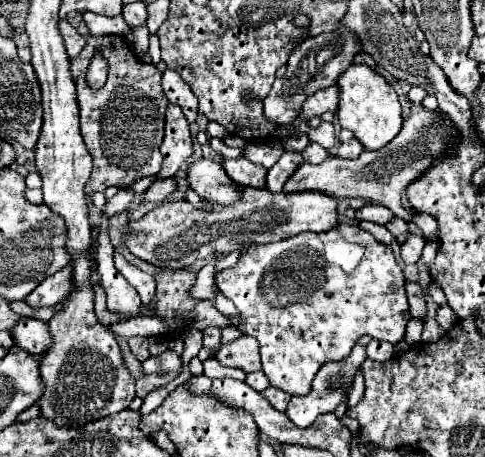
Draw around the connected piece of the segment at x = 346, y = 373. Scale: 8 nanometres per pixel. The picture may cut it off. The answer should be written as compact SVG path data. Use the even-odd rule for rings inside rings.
M356 344L346 360L334 362L334 364L324 364L324 368L318 370L318 376L316 376L314 382L312 382L310 394L306 394L306 396L294 396L294 398L290 400L290 404L288 404L288 408L286 408L286 416L288 416L298 428L308 428L310 424L314 424L316 416L326 414L326 412L334 412L334 408L336 408L342 400L346 400L346 394L348 394L350 388L352 388L352 378L354 378L354 374L360 370L360 366L362 366L364 360L366 360L366 350L364 350L364 346Z

